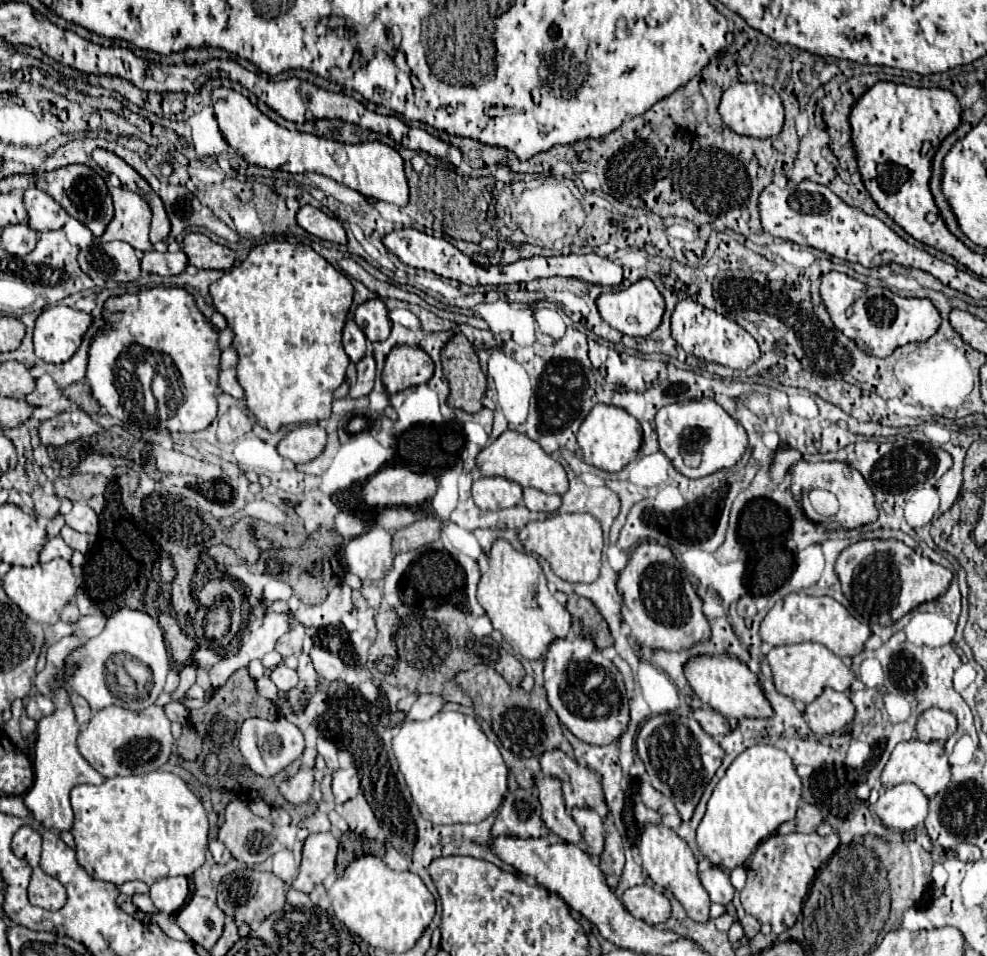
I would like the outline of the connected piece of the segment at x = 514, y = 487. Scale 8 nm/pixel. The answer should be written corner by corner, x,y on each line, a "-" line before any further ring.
477,478
473,482
473,500
481,510
513,508
523,500
523,488
507,478

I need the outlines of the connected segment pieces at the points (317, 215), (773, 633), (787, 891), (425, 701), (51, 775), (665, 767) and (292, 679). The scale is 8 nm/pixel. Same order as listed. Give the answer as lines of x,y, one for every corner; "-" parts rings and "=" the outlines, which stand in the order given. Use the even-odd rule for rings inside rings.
303,206
297,212
297,224
317,238
323,238
335,244
347,244
347,236
345,236
341,222
323,214
319,208
=
787,594
781,598
763,618
761,622
761,638
769,646
783,646
783,644
799,644
799,642
819,642
827,646
839,658
855,656
863,650
865,640
871,636
868,622
853,618
853,615
829,596
807,596
=
771,834
753,852
751,864
747,866
747,884
741,890
741,906
747,914
755,916
759,922
771,924
775,934
789,930
797,916
801,914
803,898
809,892
809,884
815,878
819,866
831,858
837,850
837,834
819,836
813,834
=
423,694
417,698
417,702
407,712
405,720
427,720
433,714
437,714
443,708
443,698
437,698
435,694
=
61,684
55,686
55,712
43,720
39,720
37,728
37,744
35,744
35,782
33,786
23,794
23,802
31,816
41,822
47,830
71,830
73,826
73,808
69,802
71,788
79,784
101,784
105,782
105,776
101,776
77,750
77,734
81,726
75,720
73,706
67,698
67,692
61,688
=
675,712
659,714
645,720
645,724
641,726
637,734
635,746
637,746
639,758
643,760
647,768
647,774
651,776
653,788
669,796
675,802
679,816
683,820
689,820
701,798
703,788
713,778
715,770
721,766
721,760
725,756
721,746
709,734
703,732
703,728
699,726
695,718
691,716
683,718
-
699,746
701,746
701,756
699,756
=
285,664
275,666
275,668
271,670
271,676
269,676
269,678
271,678
271,680
275,682
275,686
277,686
279,690
283,690
283,692
289,692
291,688
297,686
297,672
291,670
291,668
287,668

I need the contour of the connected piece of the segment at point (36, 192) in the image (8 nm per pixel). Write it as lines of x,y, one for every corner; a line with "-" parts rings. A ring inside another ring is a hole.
29,186
25,190
23,202
29,214
29,226
37,232
59,230
69,220
69,214
49,194
45,194
35,186

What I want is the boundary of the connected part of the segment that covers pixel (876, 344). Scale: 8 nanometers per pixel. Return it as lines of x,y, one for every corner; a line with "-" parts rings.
829,272
821,280
821,298
835,324
847,338
851,338
865,354
885,358
895,348
909,342
925,342
939,328
939,310
929,298
901,298
887,288
867,286
843,272

